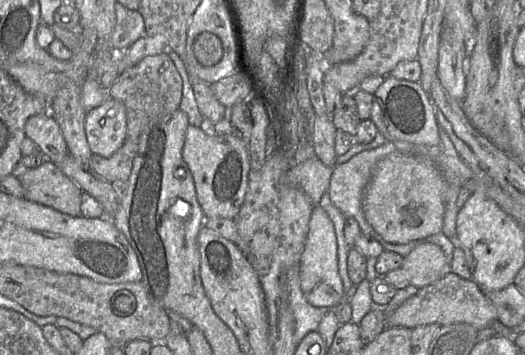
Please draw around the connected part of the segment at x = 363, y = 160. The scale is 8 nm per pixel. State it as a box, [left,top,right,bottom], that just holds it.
[328,141,427,258]

